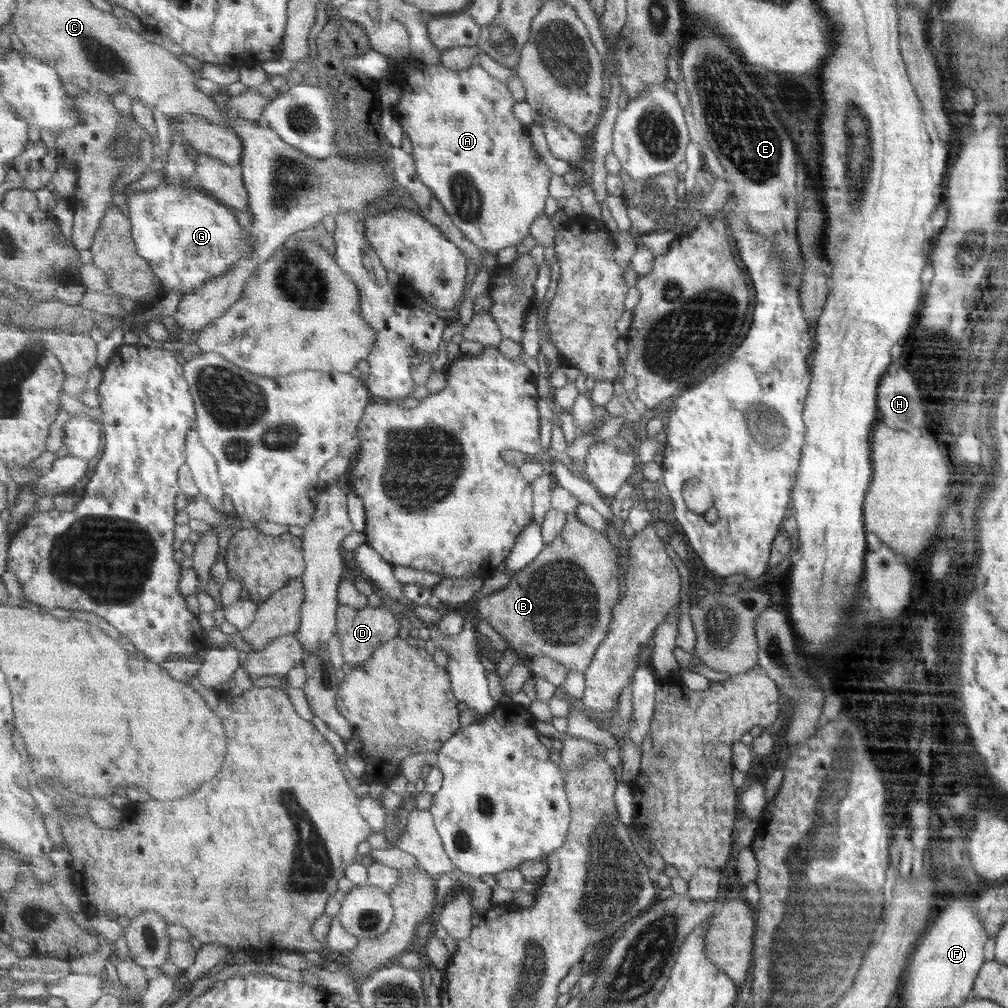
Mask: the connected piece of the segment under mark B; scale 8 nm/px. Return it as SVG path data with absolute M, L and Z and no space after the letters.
M577 513L567 514L567 524L562 535L554 543L548 544L534 563L516 574L510 585L480 600L475 597L468 602L472 608L477 608L475 625L484 618L508 642L508 646L528 655L532 660L545 656L566 665L569 672L586 673L611 632L615 606L620 598L618 553L621 551L623 548L612 546L608 534L588 527Z

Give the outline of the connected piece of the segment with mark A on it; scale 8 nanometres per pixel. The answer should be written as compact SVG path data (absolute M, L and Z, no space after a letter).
M419 61L415 62L412 68L409 68L409 66L401 62L396 69L398 70L398 77L395 81L397 81L398 86L404 92L402 100L397 104L396 113L401 119L403 129L407 133L408 147L415 156L419 175L423 182L442 201L451 220L468 235L472 242L494 254L498 254L502 248L508 248L508 246L516 246L518 248L519 244L522 244L522 241L531 233L532 225L536 222L536 219L546 210L546 202L550 198L550 182L552 182L554 173L547 162L542 160L539 150L536 149L530 127L522 124L522 120L514 114L514 106L516 106L517 101L512 95L512 90L510 90L508 83L501 82L494 76L491 76L480 64L476 64L466 70L457 71L453 68L442 66L442 63L436 66Z

